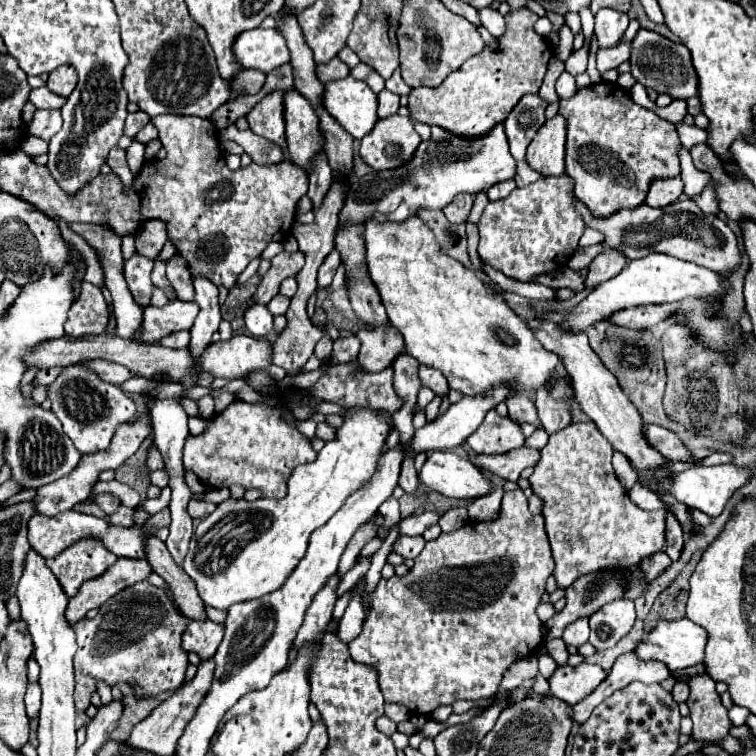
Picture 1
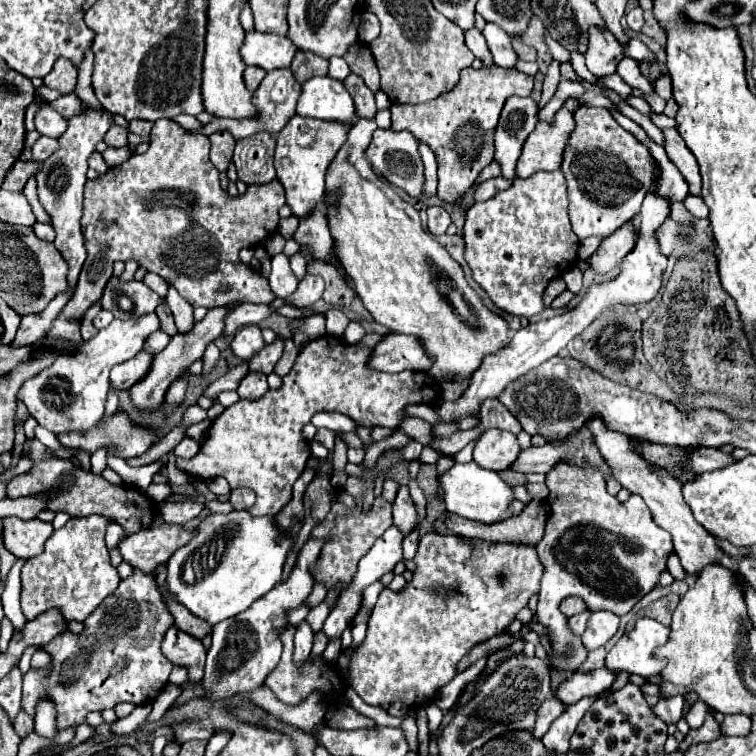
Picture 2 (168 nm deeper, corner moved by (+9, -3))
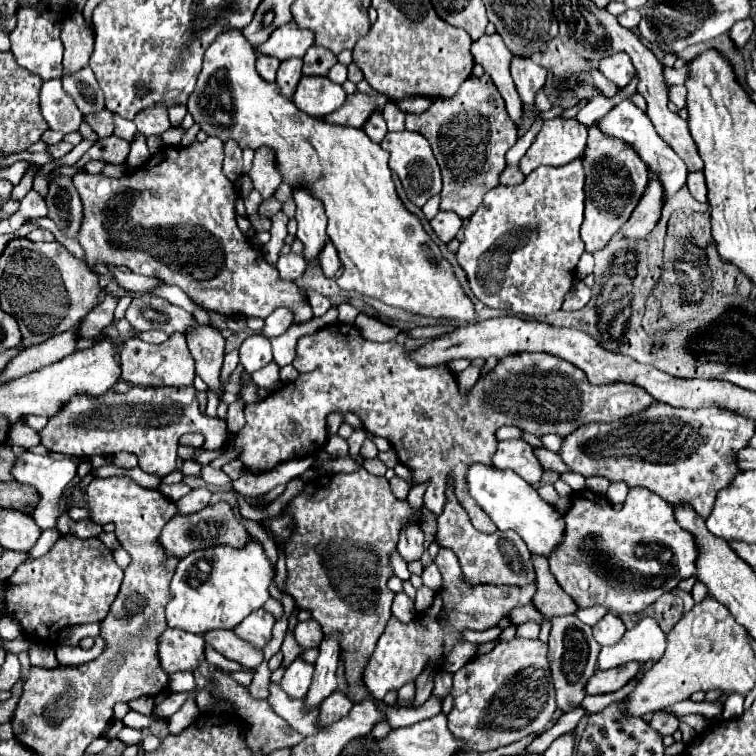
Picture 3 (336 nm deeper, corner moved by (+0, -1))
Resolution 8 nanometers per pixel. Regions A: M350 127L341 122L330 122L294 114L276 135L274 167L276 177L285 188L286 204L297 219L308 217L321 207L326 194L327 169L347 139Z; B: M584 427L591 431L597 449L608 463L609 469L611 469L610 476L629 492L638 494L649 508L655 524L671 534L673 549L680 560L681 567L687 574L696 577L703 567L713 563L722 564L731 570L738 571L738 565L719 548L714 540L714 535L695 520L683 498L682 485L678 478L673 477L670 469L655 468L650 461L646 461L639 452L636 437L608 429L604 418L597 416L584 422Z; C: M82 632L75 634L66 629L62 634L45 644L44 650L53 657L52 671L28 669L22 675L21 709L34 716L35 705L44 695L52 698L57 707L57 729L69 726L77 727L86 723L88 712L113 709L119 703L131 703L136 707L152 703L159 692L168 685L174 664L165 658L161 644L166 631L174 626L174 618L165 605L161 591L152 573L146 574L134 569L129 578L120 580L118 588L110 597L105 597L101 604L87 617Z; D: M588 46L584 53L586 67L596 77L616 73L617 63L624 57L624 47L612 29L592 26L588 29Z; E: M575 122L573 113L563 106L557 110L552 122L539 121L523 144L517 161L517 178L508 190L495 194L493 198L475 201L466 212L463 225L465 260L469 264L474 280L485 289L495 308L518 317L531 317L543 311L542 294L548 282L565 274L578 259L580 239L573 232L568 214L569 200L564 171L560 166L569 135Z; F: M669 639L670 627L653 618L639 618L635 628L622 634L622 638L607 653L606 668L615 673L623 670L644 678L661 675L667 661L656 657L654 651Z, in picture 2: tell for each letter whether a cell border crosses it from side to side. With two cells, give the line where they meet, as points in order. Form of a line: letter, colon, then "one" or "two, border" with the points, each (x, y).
A: one
B: one
C: one
D: one
E: two, border (559, 169), (551, 171), (540, 170), (524, 178), (517, 177)
F: one

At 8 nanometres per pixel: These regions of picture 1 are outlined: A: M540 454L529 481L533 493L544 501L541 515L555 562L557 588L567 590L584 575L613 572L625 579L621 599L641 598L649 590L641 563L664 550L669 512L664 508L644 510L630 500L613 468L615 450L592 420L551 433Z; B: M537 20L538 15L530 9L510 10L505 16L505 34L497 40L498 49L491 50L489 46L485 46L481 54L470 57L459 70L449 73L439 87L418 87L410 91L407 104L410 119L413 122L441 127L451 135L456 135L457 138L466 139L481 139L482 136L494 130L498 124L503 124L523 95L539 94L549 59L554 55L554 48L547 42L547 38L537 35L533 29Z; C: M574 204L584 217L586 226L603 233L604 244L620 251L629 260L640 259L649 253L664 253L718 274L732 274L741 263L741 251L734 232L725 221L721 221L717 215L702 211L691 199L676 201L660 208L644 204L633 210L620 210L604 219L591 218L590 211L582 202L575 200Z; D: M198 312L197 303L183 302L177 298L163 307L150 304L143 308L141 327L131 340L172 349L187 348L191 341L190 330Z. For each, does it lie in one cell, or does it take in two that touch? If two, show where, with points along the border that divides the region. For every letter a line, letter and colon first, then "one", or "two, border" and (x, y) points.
A: one
B: one
C: one
D: two, border (189, 331), (182, 329), (170, 332), (159, 343)

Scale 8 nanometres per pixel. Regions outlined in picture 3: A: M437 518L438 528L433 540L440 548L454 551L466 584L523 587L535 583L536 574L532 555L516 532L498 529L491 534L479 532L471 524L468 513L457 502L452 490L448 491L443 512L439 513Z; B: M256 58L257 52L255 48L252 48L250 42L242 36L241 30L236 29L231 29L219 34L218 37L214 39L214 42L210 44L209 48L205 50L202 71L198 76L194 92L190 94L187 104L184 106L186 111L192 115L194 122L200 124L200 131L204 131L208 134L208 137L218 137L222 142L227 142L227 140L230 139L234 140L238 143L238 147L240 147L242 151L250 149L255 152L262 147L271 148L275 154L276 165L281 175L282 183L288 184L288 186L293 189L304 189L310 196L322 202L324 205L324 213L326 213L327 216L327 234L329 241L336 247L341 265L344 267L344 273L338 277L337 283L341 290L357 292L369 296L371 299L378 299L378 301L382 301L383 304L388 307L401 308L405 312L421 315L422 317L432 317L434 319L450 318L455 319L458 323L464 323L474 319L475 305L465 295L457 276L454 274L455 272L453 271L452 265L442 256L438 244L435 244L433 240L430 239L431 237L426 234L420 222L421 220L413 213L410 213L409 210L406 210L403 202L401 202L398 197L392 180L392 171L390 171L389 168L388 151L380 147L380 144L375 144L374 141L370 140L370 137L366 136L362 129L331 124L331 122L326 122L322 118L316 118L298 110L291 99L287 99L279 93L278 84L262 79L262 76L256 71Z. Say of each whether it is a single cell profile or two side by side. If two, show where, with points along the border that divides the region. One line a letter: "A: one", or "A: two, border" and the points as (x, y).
A: one
B: one

